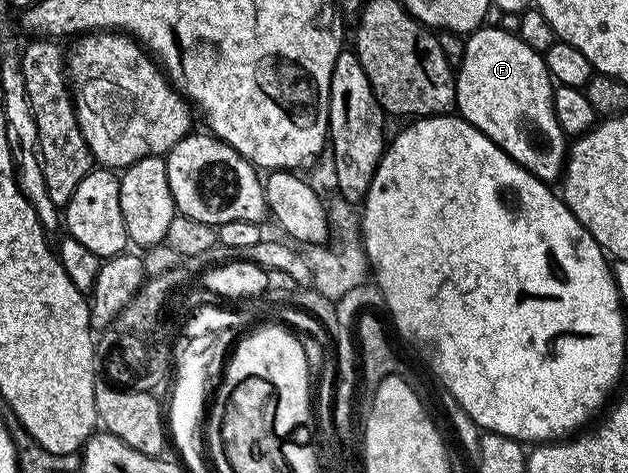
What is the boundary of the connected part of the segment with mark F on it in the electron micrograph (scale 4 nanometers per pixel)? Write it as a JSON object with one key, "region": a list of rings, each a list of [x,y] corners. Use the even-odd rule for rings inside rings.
{"region":[[[481,27],[467,34],[464,42],[465,51],[461,63],[455,70],[456,103],[455,112],[464,120],[482,131],[493,143],[510,155],[526,171],[530,171],[539,181],[545,183],[559,182],[564,171],[566,160],[566,135],[558,127],[554,115],[552,90],[554,82],[544,62],[544,54],[526,47],[515,32],[504,29]]]}

